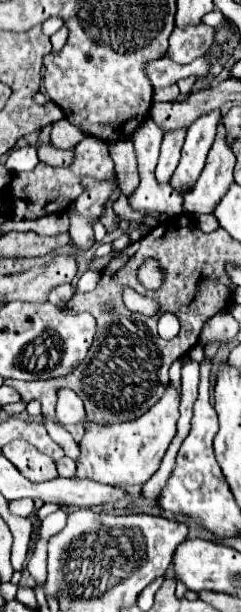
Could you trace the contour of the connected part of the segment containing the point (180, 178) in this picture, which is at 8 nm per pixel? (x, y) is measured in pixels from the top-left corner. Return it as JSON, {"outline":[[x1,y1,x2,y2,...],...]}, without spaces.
{"outline":[[212,111,204,117,200,117,196,123,192,123,192,127,188,129,188,135,186,135,186,141,184,141,184,147,182,147,182,157,180,157,180,165,176,167,172,179,170,179,170,185,174,191,178,193,186,193,190,191,204,165,206,165,206,155,208,155,208,149,212,145,212,139,214,139,214,129,216,129,216,119,220,119,220,111]]}

